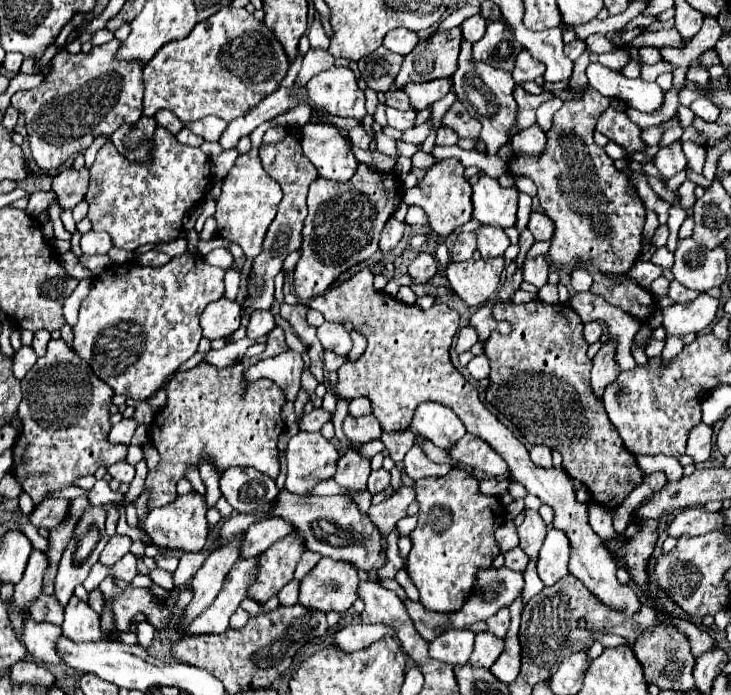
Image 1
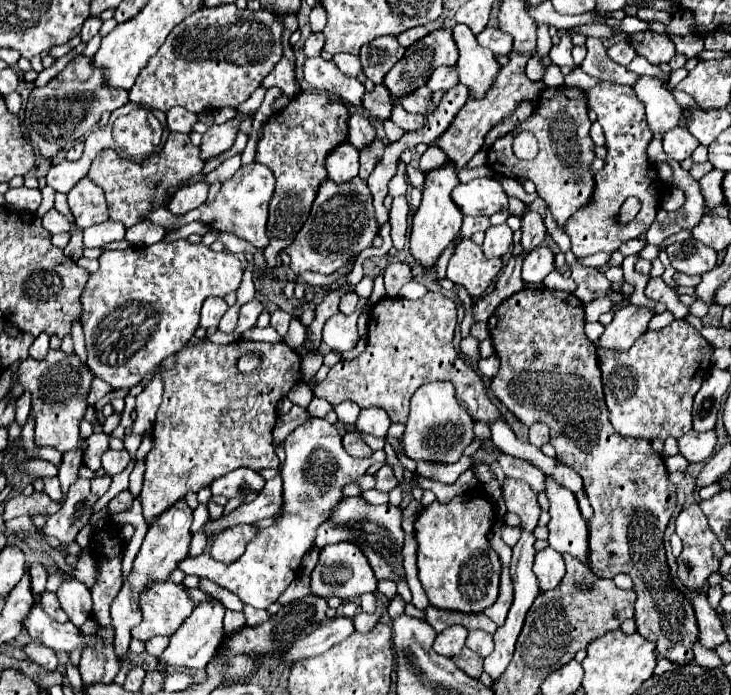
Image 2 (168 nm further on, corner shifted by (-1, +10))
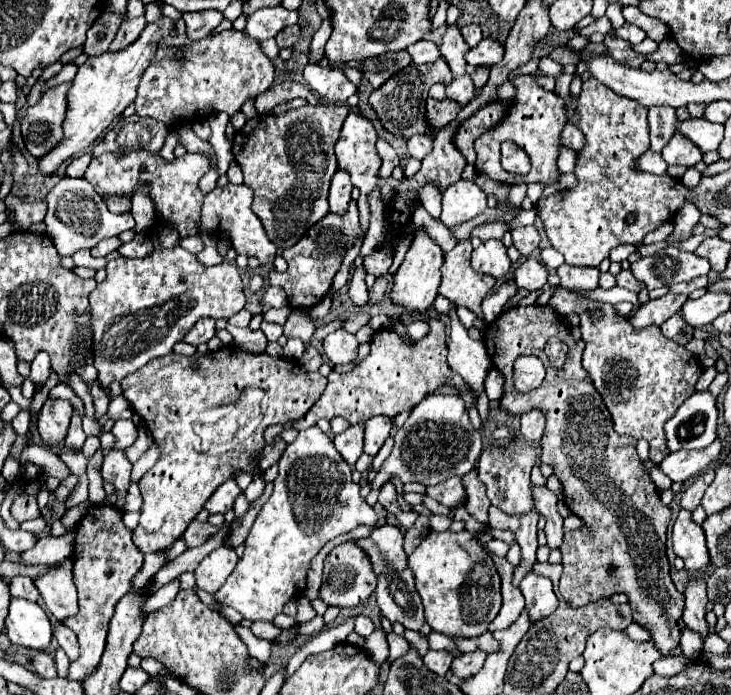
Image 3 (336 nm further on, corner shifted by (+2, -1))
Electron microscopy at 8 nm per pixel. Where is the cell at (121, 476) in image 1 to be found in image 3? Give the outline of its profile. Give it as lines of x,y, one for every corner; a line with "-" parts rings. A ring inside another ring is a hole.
111,449
103,459
103,479
115,485
115,489
117,489
115,507
121,513
125,513
125,497
127,497
127,489
131,485
129,475
131,475
131,463
125,457
125,453
119,449

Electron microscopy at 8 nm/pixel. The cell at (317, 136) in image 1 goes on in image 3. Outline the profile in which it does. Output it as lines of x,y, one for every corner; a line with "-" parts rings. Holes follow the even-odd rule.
339,169
333,179
331,179
331,187
329,187
329,207
333,213
345,213
347,205
351,201
351,175
347,175
343,169

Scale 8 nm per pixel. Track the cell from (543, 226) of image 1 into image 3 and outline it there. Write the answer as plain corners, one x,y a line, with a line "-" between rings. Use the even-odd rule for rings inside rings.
533,225
519,227
511,231
511,235
513,235
513,245
519,249
521,255
531,255
539,247
539,233

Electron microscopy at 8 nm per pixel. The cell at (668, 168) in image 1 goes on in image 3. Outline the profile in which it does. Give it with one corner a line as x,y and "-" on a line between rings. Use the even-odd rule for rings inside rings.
679,133
671,137
661,155
667,165
683,165
683,167
693,167
703,157
703,153
689,139
683,139
683,135

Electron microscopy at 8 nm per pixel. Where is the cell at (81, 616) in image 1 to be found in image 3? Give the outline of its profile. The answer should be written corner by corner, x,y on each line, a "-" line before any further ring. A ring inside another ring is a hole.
69,559
39,577
35,585
43,597
47,611
51,611
57,621
77,615
77,589
73,583
73,563

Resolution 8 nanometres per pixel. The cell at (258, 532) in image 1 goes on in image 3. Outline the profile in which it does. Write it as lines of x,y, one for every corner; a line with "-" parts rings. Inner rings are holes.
223,545
223,547
215,549
195,569
197,587
207,593
215,593
225,583
225,579
231,575
237,561
239,561
239,557
233,547

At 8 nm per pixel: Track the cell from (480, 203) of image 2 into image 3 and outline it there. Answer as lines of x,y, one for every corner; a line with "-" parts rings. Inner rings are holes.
457,181
443,193
441,221
453,229
487,209
487,195
473,181

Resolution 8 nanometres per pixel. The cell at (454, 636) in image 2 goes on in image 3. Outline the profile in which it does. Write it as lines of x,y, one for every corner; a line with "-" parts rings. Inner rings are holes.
429,649
429,653
423,657
423,663
427,669
431,669
437,675
445,675
451,669
453,663
453,653
451,651
433,651

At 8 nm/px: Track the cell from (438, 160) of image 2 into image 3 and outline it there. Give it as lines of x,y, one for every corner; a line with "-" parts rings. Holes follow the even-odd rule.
423,183
423,187
419,187
419,191
415,191
415,195
419,195
419,201
421,205
429,211
429,215
433,215
435,211
433,209
439,209
441,211
441,197
443,197
443,191
431,183

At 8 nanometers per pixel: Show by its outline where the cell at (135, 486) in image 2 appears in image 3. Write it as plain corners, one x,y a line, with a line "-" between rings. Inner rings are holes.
153,445
135,465
133,465
133,473
131,473
131,481
133,483
139,483
139,479
155,465
155,461
157,461
157,457
159,457
159,449

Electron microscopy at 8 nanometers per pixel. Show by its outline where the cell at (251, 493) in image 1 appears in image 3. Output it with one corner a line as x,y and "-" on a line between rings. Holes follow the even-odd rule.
229,479
227,483
223,483
223,485
211,495
211,499
207,501
205,509
207,509
209,513
227,513
227,511
233,507
233,503
235,503
235,499
239,497
239,493
241,493
241,489
239,489
237,481

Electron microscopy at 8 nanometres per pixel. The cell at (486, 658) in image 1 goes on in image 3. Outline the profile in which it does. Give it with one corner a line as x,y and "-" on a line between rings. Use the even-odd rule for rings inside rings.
473,651
473,653
463,653
459,657
453,659
453,665
451,665
451,671
453,675
457,677
469,677
469,675
475,675
483,663
487,659
487,653
485,651

